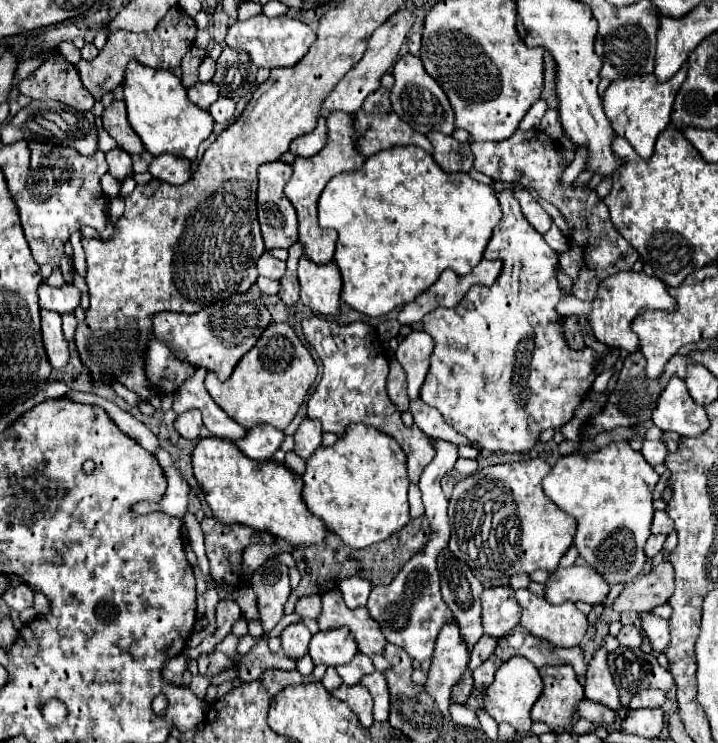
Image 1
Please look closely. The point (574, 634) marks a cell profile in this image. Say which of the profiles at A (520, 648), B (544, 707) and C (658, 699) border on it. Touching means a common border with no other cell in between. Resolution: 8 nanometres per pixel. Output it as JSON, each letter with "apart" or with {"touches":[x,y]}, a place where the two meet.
{"A":{"touches":[546,639]},"B":"apart","C":"apart"}

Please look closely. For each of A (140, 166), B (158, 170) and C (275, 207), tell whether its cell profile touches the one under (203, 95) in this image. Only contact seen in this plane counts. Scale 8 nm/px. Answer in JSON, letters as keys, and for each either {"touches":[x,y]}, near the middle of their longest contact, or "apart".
{"A":"apart","B":"apart","C":"apart"}

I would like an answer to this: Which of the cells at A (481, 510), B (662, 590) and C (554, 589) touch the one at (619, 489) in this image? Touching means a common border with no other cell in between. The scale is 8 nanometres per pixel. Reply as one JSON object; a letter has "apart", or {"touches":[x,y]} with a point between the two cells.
{"A":{"touches":[557,505]},"B":{"touches":[637,577]},"C":{"touches":[598,574]}}

